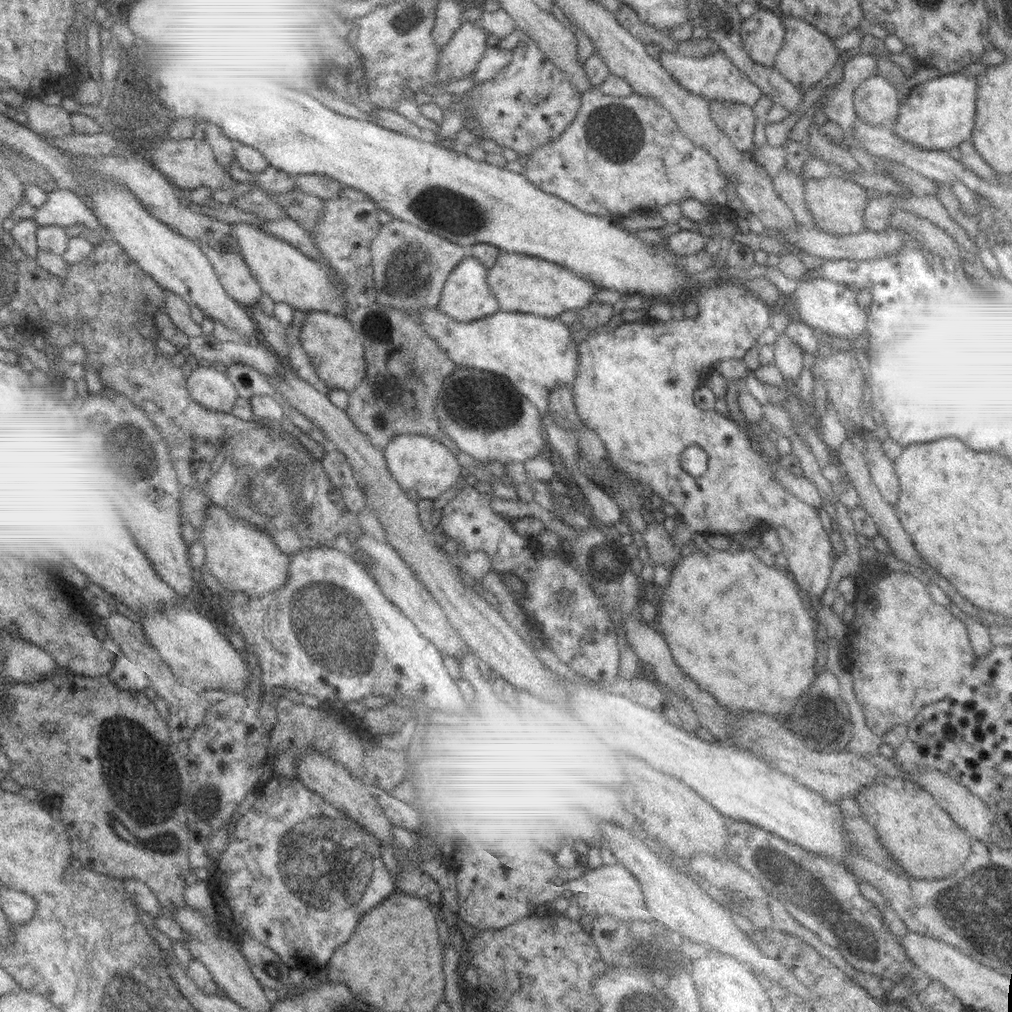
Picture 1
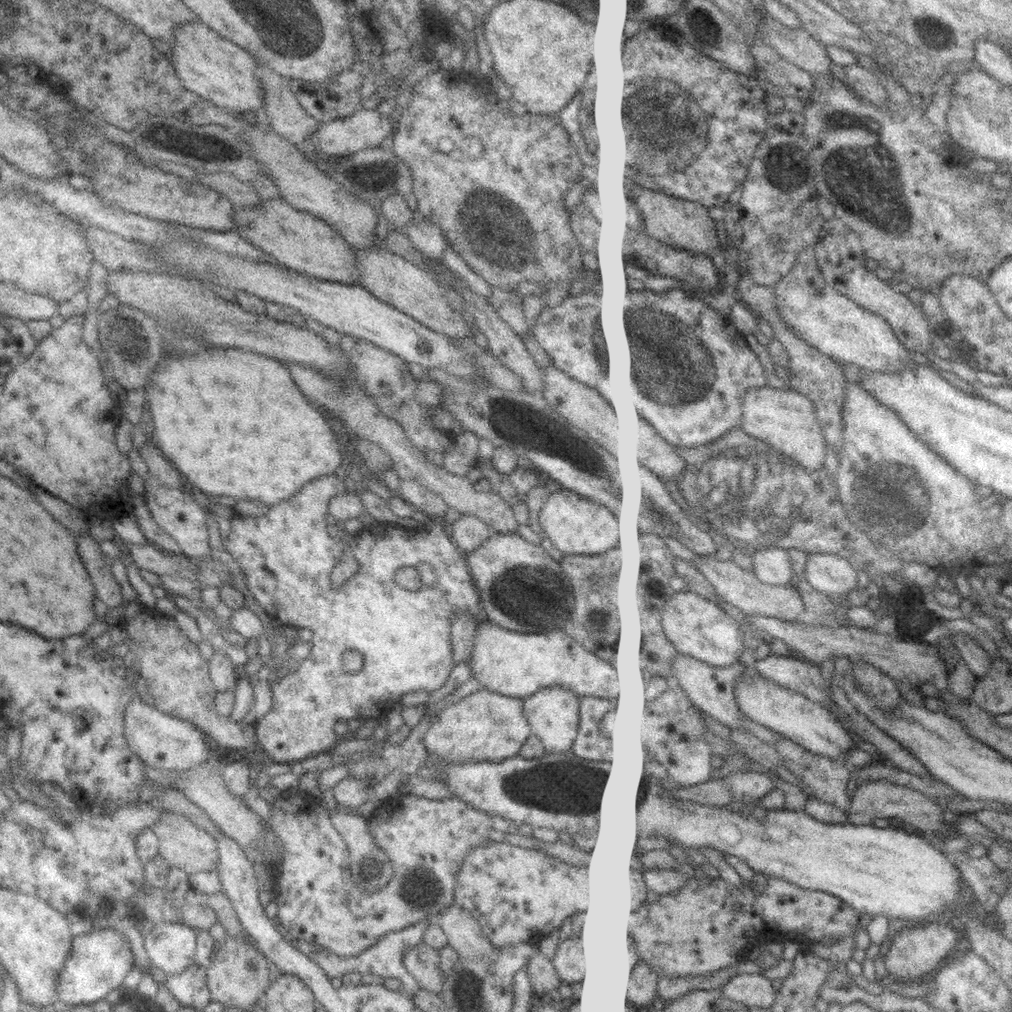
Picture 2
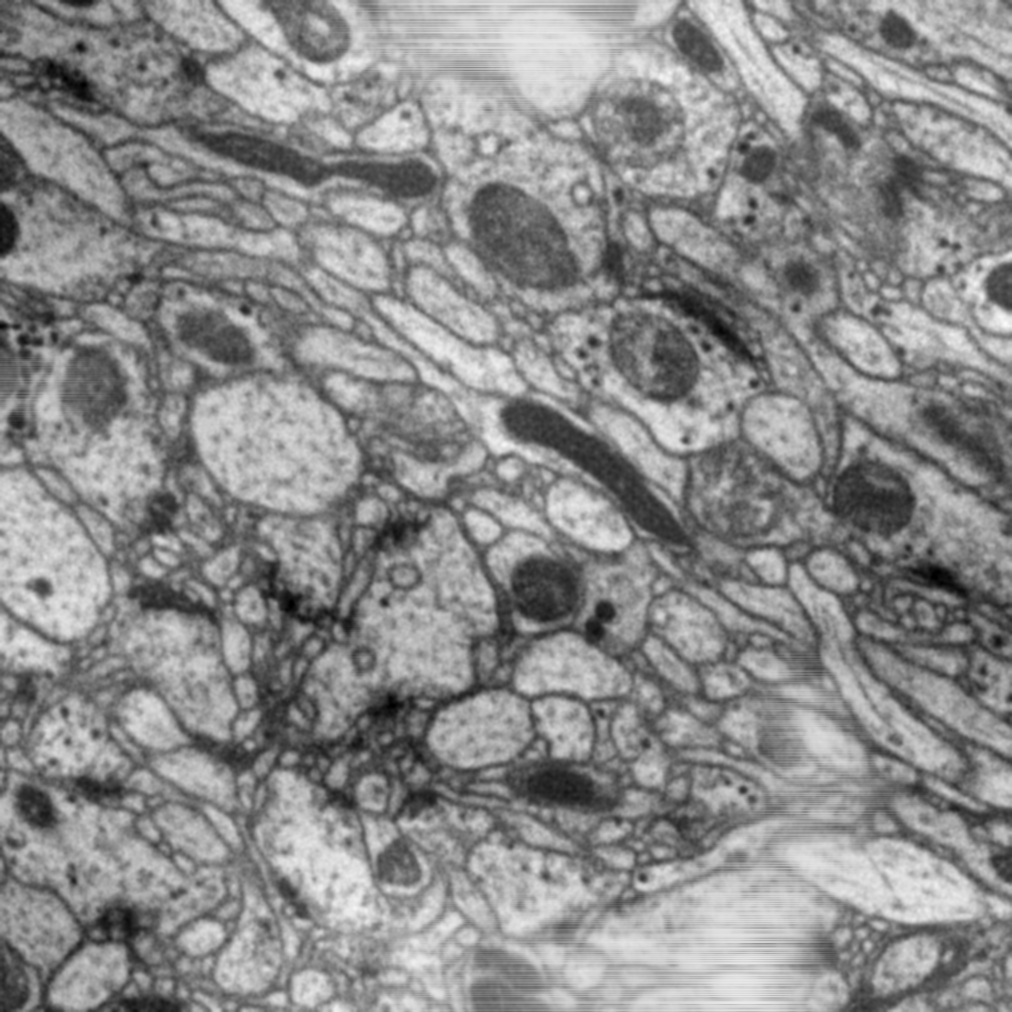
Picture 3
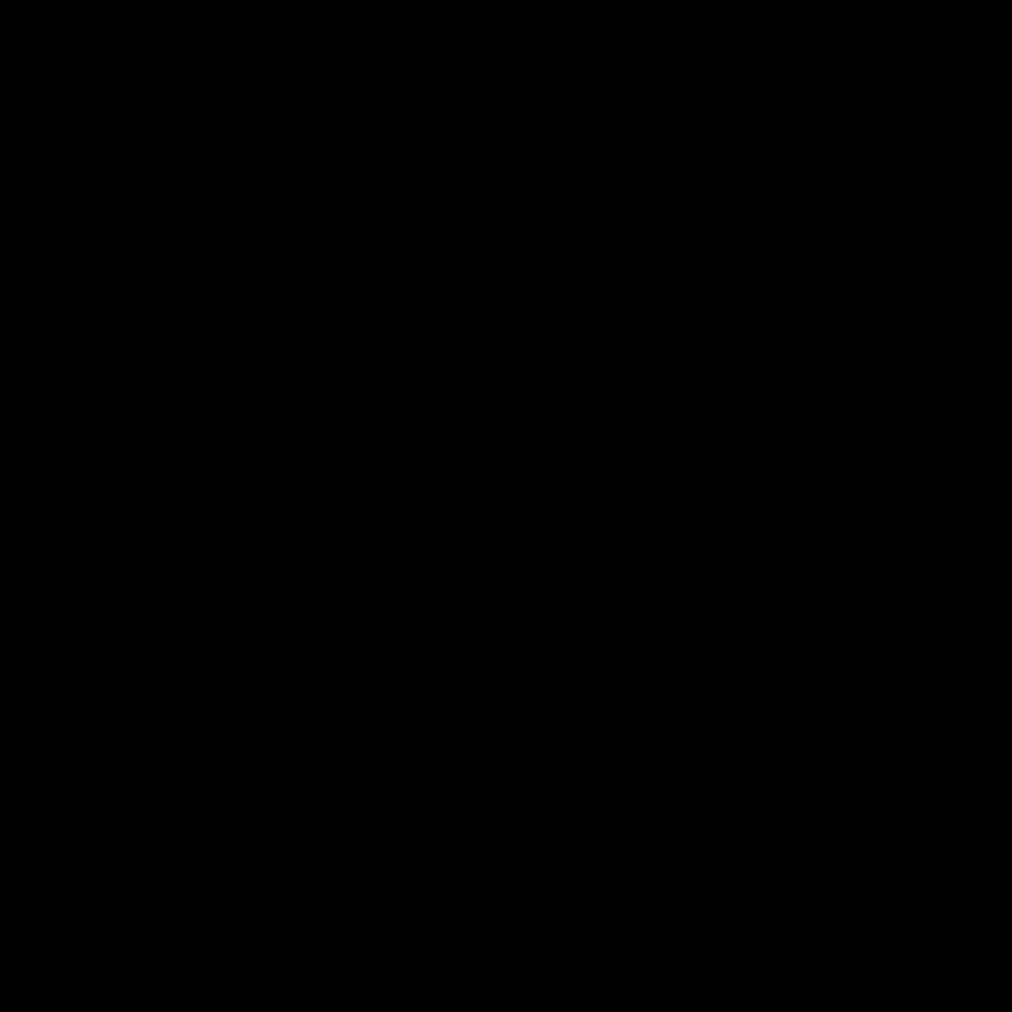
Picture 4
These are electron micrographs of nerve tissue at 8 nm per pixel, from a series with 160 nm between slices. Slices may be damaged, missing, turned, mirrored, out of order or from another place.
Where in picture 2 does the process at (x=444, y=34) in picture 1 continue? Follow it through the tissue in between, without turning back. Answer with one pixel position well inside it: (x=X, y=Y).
(x=640, y=988)

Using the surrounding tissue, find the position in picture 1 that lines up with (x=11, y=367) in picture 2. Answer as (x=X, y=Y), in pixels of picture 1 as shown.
(x=934, y=709)

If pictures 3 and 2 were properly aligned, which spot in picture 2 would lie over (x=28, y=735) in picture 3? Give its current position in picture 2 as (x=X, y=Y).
(x=12, y=735)

